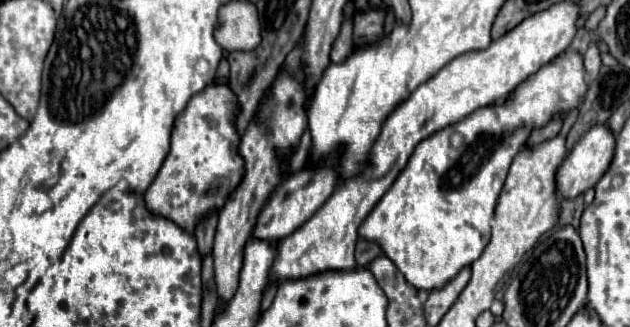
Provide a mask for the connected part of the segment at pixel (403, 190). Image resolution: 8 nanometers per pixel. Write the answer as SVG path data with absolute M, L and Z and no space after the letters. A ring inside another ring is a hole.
M568 51L552 59L532 77L528 77L520 87L516 87L510 93L510 97L504 103L482 107L468 115L464 121L444 127L432 137L424 139L422 143L418 143L416 151L412 153L408 165L398 175L394 185L386 191L386 195L376 203L372 213L364 219L364 223L358 229L358 235L366 241L378 243L384 255L398 267L398 271L406 277L406 281L412 287L424 291L442 289L464 267L472 265L482 255L490 239L490 223L494 217L496 199L508 175L510 163L516 157L516 153L524 147L524 141L530 135L532 127L542 127L548 123L550 117L558 113L568 113L572 107L580 105L584 93L586 83L582 55L576 51ZM454 133L460 133L464 137L464 145L452 147L450 137Z

